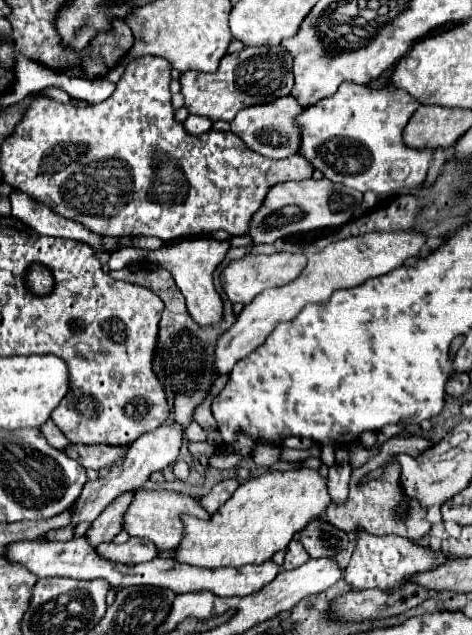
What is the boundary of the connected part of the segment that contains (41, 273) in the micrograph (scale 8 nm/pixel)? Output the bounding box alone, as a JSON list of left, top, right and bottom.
[24,264,54,298]

